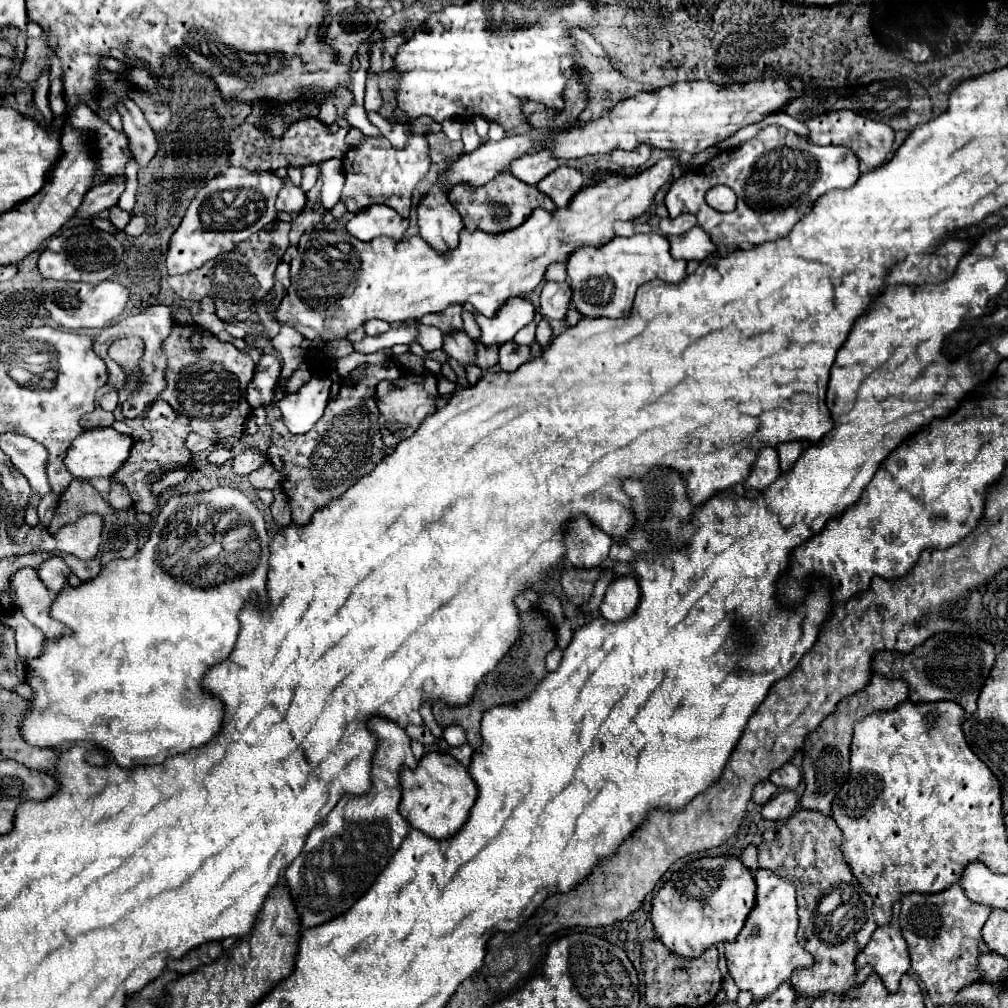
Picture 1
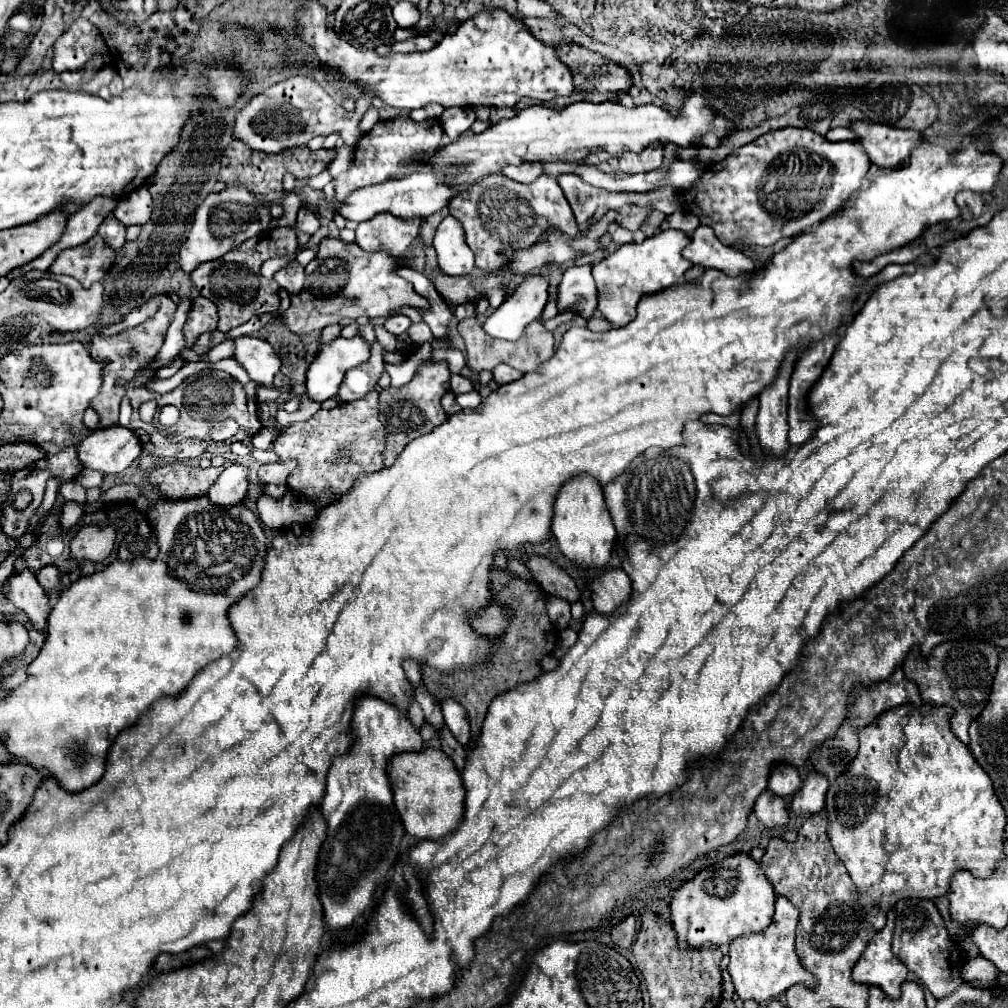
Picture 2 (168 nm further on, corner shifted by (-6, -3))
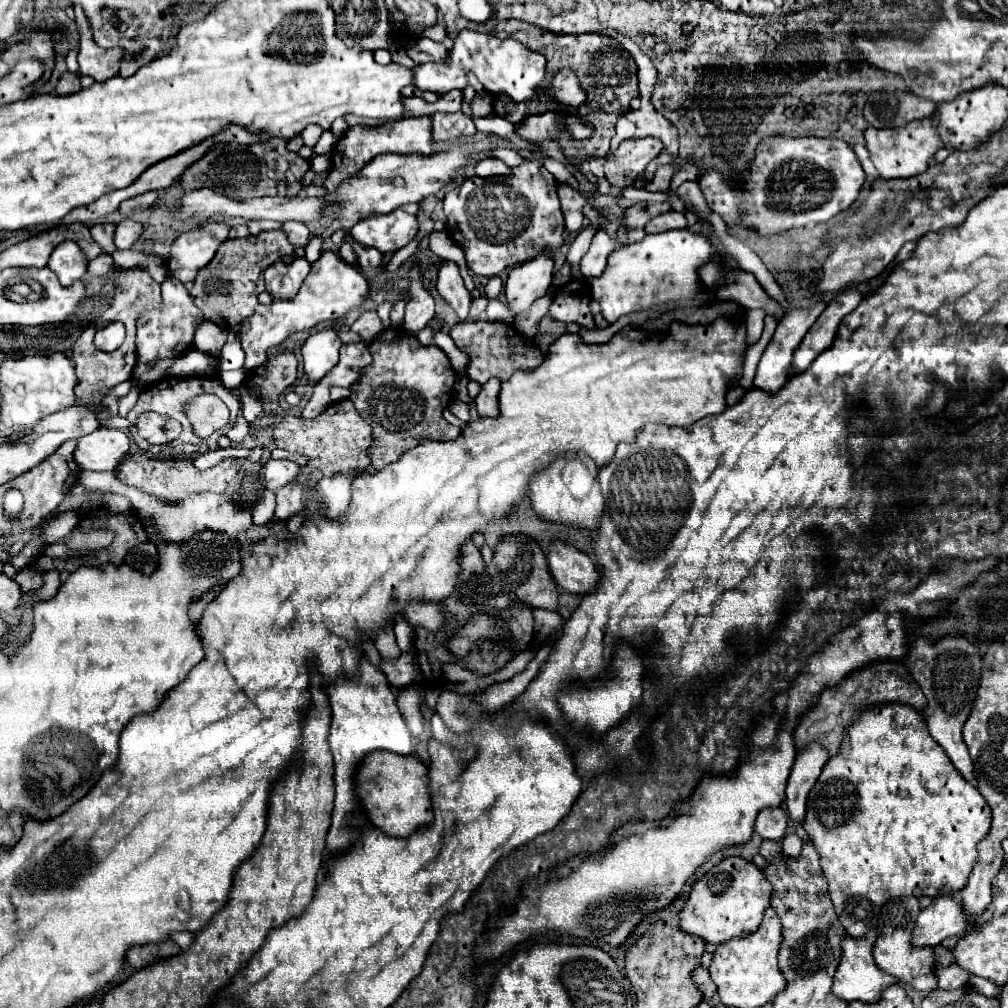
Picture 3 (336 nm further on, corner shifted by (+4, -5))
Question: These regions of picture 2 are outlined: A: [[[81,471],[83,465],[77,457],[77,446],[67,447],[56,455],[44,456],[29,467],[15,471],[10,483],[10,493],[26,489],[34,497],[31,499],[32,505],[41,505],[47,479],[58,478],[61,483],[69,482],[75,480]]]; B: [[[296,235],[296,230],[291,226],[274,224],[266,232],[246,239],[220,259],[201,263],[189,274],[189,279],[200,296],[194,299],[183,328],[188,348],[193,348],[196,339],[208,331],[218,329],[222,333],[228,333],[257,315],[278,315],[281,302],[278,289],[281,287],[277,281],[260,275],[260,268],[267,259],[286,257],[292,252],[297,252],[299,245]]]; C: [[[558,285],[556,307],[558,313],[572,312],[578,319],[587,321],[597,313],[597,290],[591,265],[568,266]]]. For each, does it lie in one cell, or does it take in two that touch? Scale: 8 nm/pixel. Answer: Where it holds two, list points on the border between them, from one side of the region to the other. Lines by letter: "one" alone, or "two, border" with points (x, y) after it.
A: one
B: two, border (200, 296), (209, 298), (215, 304), (218, 316), (217, 328)
C: one

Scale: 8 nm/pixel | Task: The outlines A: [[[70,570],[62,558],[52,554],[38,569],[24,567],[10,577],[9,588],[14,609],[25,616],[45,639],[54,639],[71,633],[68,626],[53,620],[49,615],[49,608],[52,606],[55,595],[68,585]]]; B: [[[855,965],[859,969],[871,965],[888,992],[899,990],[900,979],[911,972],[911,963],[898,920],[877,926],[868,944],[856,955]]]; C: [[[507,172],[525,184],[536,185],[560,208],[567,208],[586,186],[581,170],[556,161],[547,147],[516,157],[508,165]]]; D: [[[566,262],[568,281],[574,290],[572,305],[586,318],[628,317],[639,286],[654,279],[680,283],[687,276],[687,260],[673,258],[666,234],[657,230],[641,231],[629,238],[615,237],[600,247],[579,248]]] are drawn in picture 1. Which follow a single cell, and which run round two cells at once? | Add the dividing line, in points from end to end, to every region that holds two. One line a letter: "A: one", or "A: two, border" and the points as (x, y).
A: two, border (37, 569), (36, 574), (40, 581), (55, 594)
B: one
C: two, border (560, 162), (538, 183), (534, 184)
D: one

